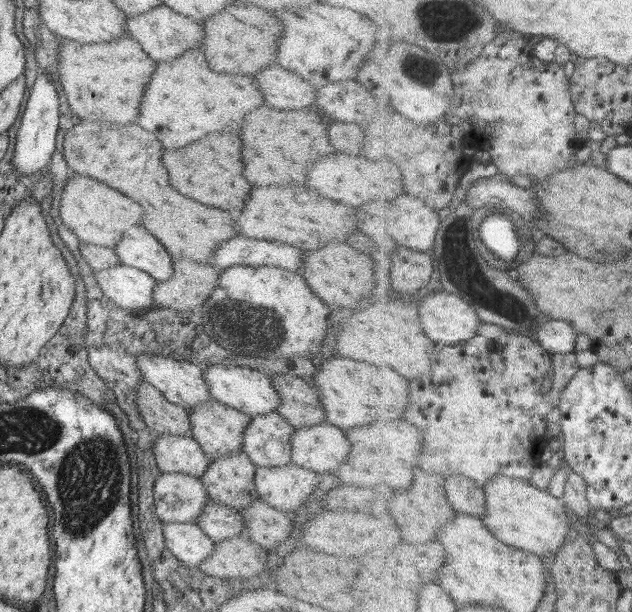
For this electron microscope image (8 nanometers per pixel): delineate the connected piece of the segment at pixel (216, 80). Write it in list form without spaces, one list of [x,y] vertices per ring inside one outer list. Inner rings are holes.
[[[201,48],[188,49],[173,61],[159,61],[143,97],[139,125],[147,131],[171,129],[167,131],[167,137],[175,137],[175,149],[185,147],[211,131],[237,131],[239,125],[243,125],[245,115],[263,105],[261,91],[257,91],[251,77],[231,77],[219,73],[216,68],[211,71],[209,67]]]

